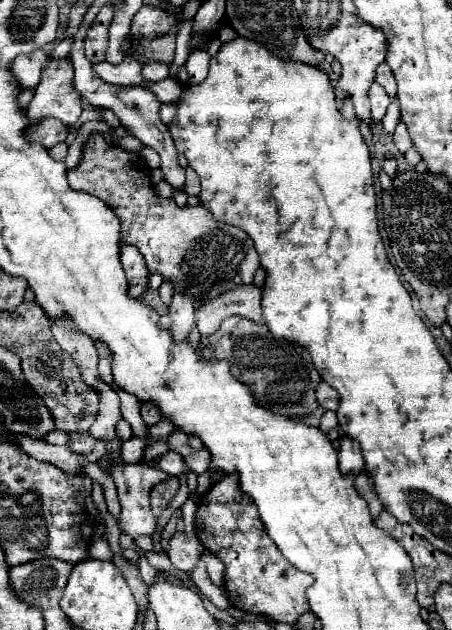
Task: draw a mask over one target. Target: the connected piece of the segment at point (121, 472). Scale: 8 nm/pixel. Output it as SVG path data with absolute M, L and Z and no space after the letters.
M113 461L113 471L115 487L119 491L119 503L121 503L121 513L117 519L117 527L121 533L127 533L129 537L137 535L153 535L155 533L155 517L149 509L149 491L155 483L167 479L169 475L159 471L157 467L147 467L147 465L123 465L119 461Z

